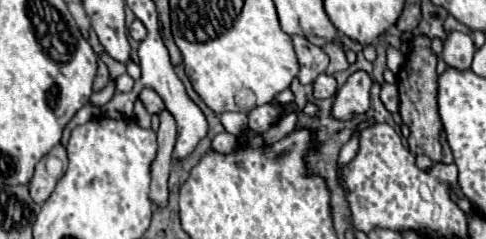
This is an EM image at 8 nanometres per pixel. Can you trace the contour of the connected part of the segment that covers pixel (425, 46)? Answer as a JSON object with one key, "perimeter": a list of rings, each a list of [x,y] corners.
{"perimeter":[[[415,37],[411,41],[411,53],[405,59],[405,65],[401,67],[397,75],[397,87],[399,87],[399,113],[403,117],[403,123],[409,127],[409,149],[413,155],[427,155],[435,163],[453,163],[451,149],[445,141],[443,125],[437,113],[437,57],[431,53],[431,39],[429,37]]]}

